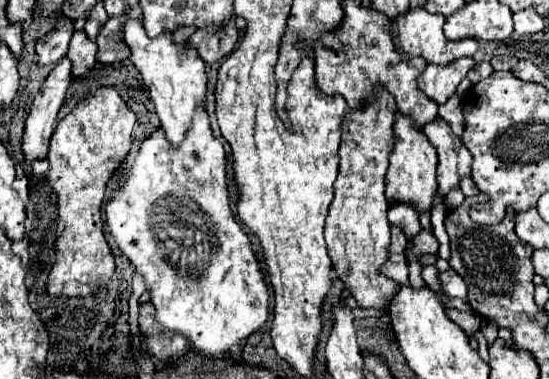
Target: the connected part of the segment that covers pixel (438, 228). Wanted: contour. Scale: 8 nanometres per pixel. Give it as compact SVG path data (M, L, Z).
M437 193L433 201L433 210L431 210L431 224L433 226L433 233L440 243L439 256L448 261L450 259L450 242L444 226L447 208L443 201L442 196Z

